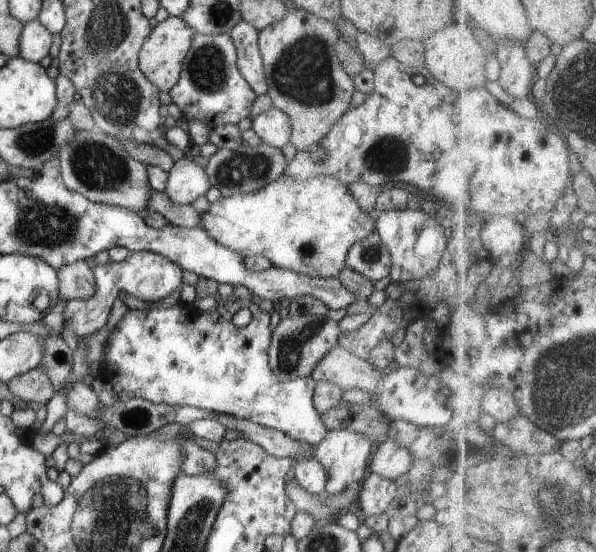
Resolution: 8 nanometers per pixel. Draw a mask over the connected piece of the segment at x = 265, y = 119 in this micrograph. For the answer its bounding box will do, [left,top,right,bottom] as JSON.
[251,108,291,149]

